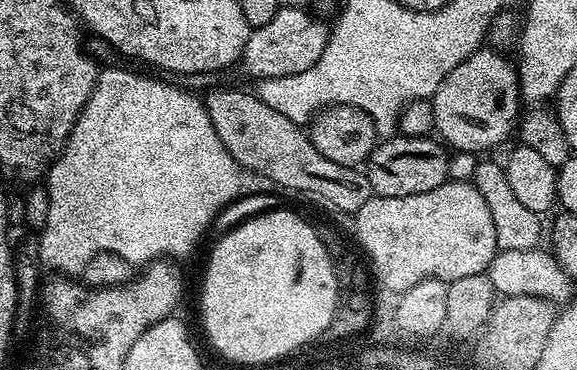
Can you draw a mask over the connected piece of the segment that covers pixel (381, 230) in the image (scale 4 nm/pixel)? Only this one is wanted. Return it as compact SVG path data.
M447 181L436 189L428 189L428 193L416 193L408 197L374 195L356 212L356 219L359 243L357 246L372 260L373 278L377 282L379 279L379 284L383 288L399 293L412 289L414 285L428 277L451 281L489 272L490 263L499 252L496 225L492 225L492 213L488 213L484 197L480 197L480 193L470 181L466 183Z

